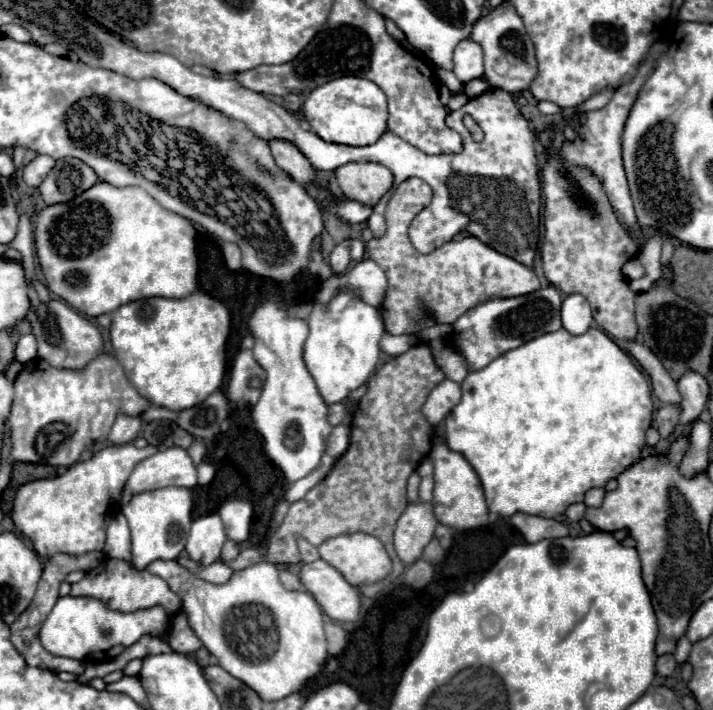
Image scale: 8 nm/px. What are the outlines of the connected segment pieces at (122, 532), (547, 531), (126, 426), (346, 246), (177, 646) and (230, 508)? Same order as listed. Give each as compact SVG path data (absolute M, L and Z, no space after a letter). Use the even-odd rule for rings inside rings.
M120 512L108 526L104 554L106 556L110 554L110 558L124 560L126 550L130 550L130 528L128 528L128 520L124 520L124 514Z
M514 514L512 516L512 526L520 530L526 542L540 542L544 538L562 538L568 536L568 528L550 518L542 516L528 516L528 514Z
M120 414L118 420L116 420L116 426L112 426L112 436L108 436L108 440L112 444L132 442L138 436L140 428L142 428L142 418L140 416Z
M344 240L330 252L330 266L336 274L346 272L348 264L350 264L350 244L352 244L350 240Z
M180 612L174 618L174 622L170 624L168 636L170 636L168 644L172 646L172 650L174 652L180 652L180 654L194 654L202 646L202 642L198 640L198 636L190 630L184 612Z
M240 498L234 500L226 500L220 506L220 518L224 520L224 528L226 528L226 536L232 542L244 542L248 540L250 534L250 520L252 520L252 504Z

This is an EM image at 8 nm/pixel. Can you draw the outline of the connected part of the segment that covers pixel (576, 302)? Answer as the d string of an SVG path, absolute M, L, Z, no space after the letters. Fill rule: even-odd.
M570 294L562 302L562 326L570 334L584 334L592 324L592 310L588 300L580 294Z

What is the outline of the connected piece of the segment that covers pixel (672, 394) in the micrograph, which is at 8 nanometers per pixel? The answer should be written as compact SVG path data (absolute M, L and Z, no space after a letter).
M628 342L628 352L640 362L644 372L650 376L654 396L662 404L680 406L680 392L676 388L676 382L668 376L668 372L660 364L660 360L656 360L656 356L644 344L638 344L638 342Z

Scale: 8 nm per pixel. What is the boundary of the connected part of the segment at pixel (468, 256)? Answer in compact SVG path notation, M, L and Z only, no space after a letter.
M404 180L386 208L386 234L382 238L372 238L366 244L368 258L374 260L388 278L388 292L380 306L380 314L390 334L418 336L420 330L428 326L456 322L468 308L484 304L484 300L522 296L540 288L532 268L492 250L476 236L466 236L458 242L444 244L430 254L420 254L408 240L408 220L430 202L432 188L428 188L424 180Z

